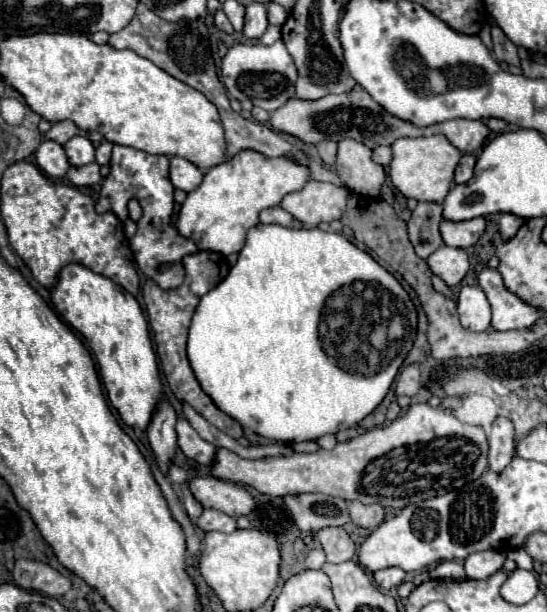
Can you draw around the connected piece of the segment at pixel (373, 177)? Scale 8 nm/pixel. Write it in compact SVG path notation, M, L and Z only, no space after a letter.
M342 140L338 144L336 174L350 190L368 198L376 198L386 180L384 168L372 160L372 150L354 140Z

